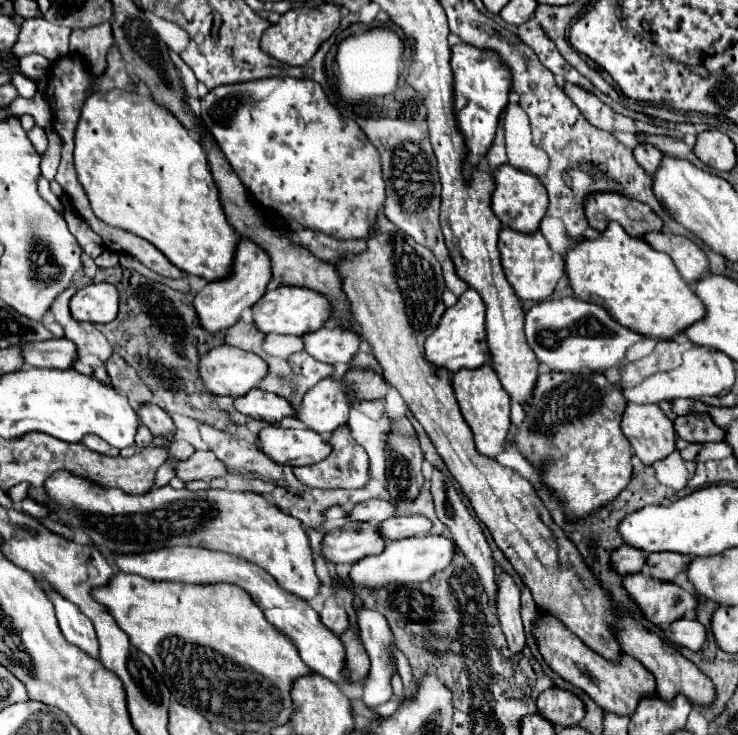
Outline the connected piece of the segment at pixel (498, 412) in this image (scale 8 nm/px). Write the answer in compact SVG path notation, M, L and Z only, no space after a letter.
M484 365L478 369L458 371L452 377L452 387L454 387L456 399L460 403L460 411L474 433L476 449L486 457L496 457L498 453L506 451L508 433L512 427L512 423L510 423L510 397L502 389L494 369L490 365Z

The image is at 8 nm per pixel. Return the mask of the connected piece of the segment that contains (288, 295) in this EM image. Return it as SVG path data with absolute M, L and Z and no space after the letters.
M280 287L268 291L254 305L254 323L262 333L278 333L278 335L306 335L316 329L322 329L330 319L332 305L318 291L308 291L306 287Z

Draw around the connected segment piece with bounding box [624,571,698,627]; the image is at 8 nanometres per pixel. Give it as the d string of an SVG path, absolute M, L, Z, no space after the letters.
M640 571L624 577L624 587L638 603L644 617L654 625L668 627L672 621L682 619L686 611L696 611L698 599L676 583L652 579Z

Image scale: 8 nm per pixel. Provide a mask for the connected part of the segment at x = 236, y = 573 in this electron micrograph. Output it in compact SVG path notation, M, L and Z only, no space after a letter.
M164 547L148 553L134 553L134 555L122 555L112 553L112 559L116 561L116 567L122 573L136 573L150 581L182 581L182 583L234 583L242 589L246 589L254 603L264 611L266 619L274 623L284 635L288 635L304 659L306 665L312 667L318 675L324 675L326 679L346 685L350 683L346 677L346 649L338 635L330 633L324 623L320 621L320 615L310 607L308 601L284 591L278 587L276 579L268 575L264 569L256 567L254 563L248 563L240 557L210 551L210 549L196 549L196 547Z

